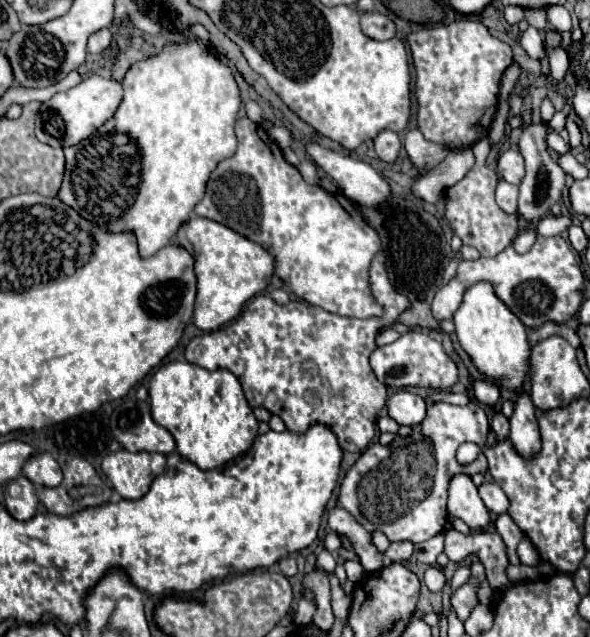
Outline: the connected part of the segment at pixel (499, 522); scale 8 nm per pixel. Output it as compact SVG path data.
M508 513L498 515L496 521L494 521L494 527L496 527L496 531L502 535L502 541L504 541L504 545L506 545L508 561L514 563L514 565L518 565L520 559L518 559L518 555L516 555L516 545L518 545L518 541L524 537L524 533L520 533L520 529L516 527L516 523L512 521L512 517L510 517Z

